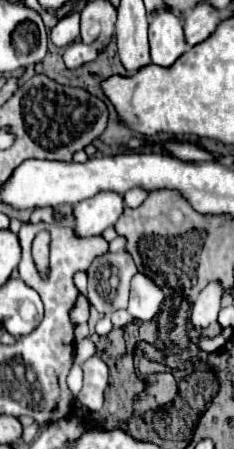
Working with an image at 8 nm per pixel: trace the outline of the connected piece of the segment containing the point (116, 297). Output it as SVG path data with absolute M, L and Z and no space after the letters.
M127 251L105 253L97 257L87 271L89 303L105 315L117 309L125 309L129 299L129 283L135 273L137 267Z

